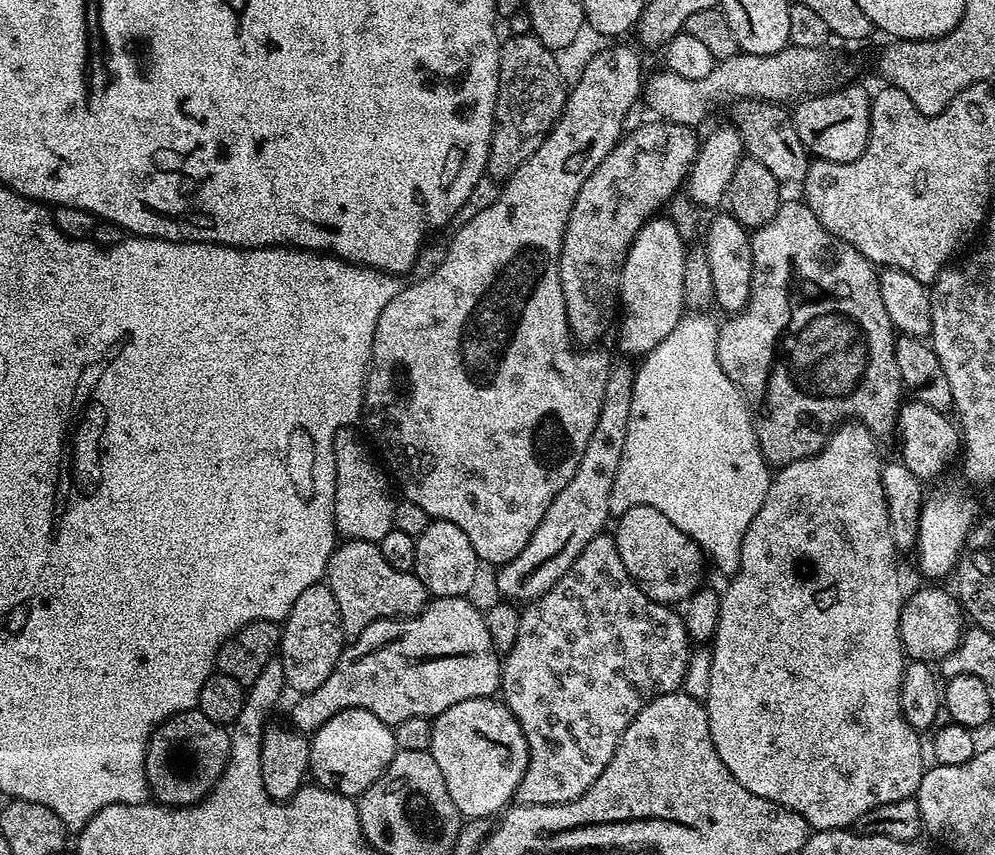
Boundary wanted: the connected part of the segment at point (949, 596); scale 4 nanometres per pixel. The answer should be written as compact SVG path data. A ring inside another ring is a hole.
M924 586L909 595L900 615L900 641L908 660L939 662L945 660L958 647L966 631L966 616L959 600L951 591L943 592L940 586Z

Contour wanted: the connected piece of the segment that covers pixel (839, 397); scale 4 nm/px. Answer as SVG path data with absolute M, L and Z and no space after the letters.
M785 199L780 205L778 214L774 214L774 218L770 218L770 222L766 222L766 226L755 229L751 233L751 238L754 270L752 271L748 305L731 318L725 319L728 320L725 324L723 322L719 325L717 356L722 370L743 392L744 400L748 404L748 409L755 421L757 442L760 444L761 453L768 464L783 466L818 454L824 449L828 437L841 424L848 421L865 424L872 431L873 436L877 438L888 436L891 432L893 435L897 431L896 420L900 416L900 405L906 389L898 374L898 362L894 358L897 335L894 333L889 315L886 314L886 307L882 304L877 269L854 245L848 244L834 234L827 232L820 219L814 214L814 210L810 210L810 206L806 202L800 201L799 204L796 200Z

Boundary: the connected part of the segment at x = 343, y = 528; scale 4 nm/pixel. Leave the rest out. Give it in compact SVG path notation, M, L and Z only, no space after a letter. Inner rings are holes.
M350 426L340 428L334 438L336 531L345 539L379 543L393 527L396 500L390 492L387 473L383 469L378 470L369 448L354 431Z

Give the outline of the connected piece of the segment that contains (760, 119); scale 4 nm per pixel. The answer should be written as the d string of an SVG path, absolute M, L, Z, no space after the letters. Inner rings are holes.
M743 98L737 99L732 105L731 123L740 133L745 153L751 159L762 162L762 166L766 166L766 170L770 170L770 174L774 174L781 185L799 185L808 173L810 153L802 138L798 138L798 130L794 130L789 109L784 109L787 107L776 102Z

